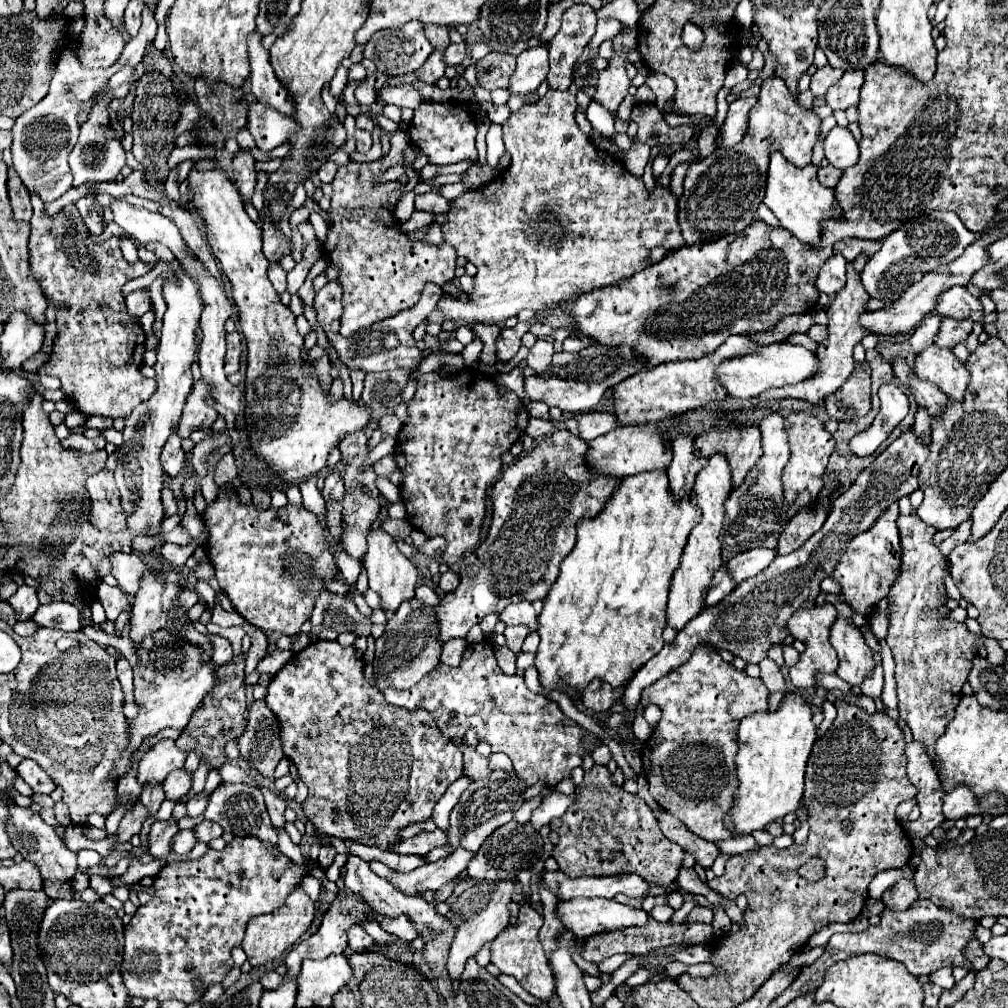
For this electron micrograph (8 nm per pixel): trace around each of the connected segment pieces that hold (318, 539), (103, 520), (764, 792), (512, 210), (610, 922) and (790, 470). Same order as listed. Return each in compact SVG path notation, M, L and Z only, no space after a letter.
M221 486L217 498L207 504L203 522L209 532L207 556L237 612L265 634L279 630L295 636L297 628L309 620L317 596L325 590L325 580L335 580L339 572L333 552L343 546L341 504L327 500L325 518L297 504L263 510L253 502L243 504L235 490Z
M103 468L101 472L89 476L85 488L87 488L89 500L91 500L89 522L97 530L105 530L105 532L125 530L127 528L127 516L121 508L119 490L115 486L113 470Z
M799 690L785 692L783 702L775 712L753 712L739 722L739 752L737 752L737 776L741 788L737 790L737 800L729 816L725 816L725 824L731 826L739 834L751 834L753 830L763 830L767 824L783 818L789 812L795 812L801 804L803 792L803 774L805 764L811 752L813 742L817 740L817 726L813 724L813 712L807 706L805 698Z
M547 90L547 94L543 98L539 98L535 104L523 104L517 112L513 112L509 116L509 120L503 124L503 142L505 142L505 150L511 154L511 164L507 170L503 170L493 182L477 188L477 190L467 190L465 194L461 194L459 198L455 198L451 202L449 208L449 224L443 226L443 234L445 234L445 242L451 244L457 252L457 256L465 256L469 262L473 262L477 266L477 276L475 276L475 288L469 294L471 304L463 304L457 298L449 298L443 296L443 300L439 302L439 308L445 312L445 318L455 320L455 322L485 322L485 324L503 324L507 318L517 316L519 310L529 308L533 310L543 323L550 325L554 330L562 327L569 327L571 317L565 317L565 311L559 306L561 300L571 300L577 298L579 294L591 292L595 288L603 288L609 284L617 284L629 276L633 276L635 272L645 270L647 266L657 264L659 260L663 260L671 250L683 248L683 236L681 236L681 228L679 228L679 218L677 218L677 210L679 210L679 198L671 192L669 186L661 186L659 178L655 182L655 188L649 192L645 188L643 178L633 176L631 172L625 170L625 166L609 156L607 152L599 150L589 136L585 136L577 122L575 122L575 110L577 110L577 102L575 96L571 92L561 92L561 90Z
M577 898L561 902L557 904L555 912L565 928L569 928L579 940L587 940L589 936L601 932L615 932L627 926L645 926L649 920L647 912L605 898Z
M791 412L785 418L785 428L789 434L791 458L783 470L783 488L785 488L785 504L789 508L789 514L795 514L797 510L815 502L819 492L823 490L821 476L823 476L827 460L835 448L835 440L825 430L823 422L809 412Z

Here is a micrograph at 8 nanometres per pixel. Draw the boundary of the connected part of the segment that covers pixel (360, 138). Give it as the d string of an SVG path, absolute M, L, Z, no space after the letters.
M357 130L355 132L355 140L357 140L357 152L361 152L361 154L369 152L369 148L371 148L371 132Z

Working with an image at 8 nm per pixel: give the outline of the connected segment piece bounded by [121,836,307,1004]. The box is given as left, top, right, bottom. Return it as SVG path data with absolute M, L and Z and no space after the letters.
M251 836L235 838L225 850L209 850L199 860L165 864L153 882L155 896L145 906L139 906L133 920L125 926L125 964L121 966L121 972L129 994L157 998L159 1002L195 1002L201 990L195 988L193 974L199 974L205 986L221 982L233 966L231 948L241 944L247 922L253 916L269 914L279 908L285 902L285 896L301 882L303 874L307 874L305 866L293 864L285 854L273 850L271 844L253 840Z

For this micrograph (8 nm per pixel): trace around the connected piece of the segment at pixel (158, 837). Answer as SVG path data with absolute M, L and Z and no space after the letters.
M173 818L165 820L165 822L155 822L149 832L149 854L155 860L171 854L171 840L177 832L179 832L179 828Z

